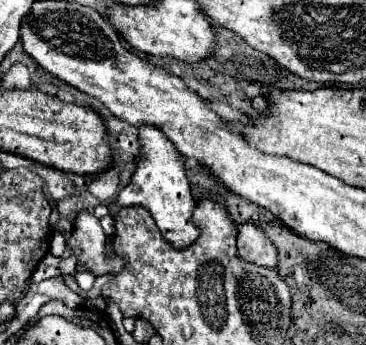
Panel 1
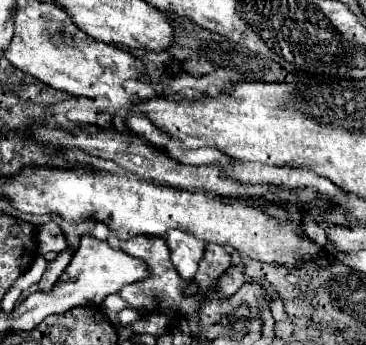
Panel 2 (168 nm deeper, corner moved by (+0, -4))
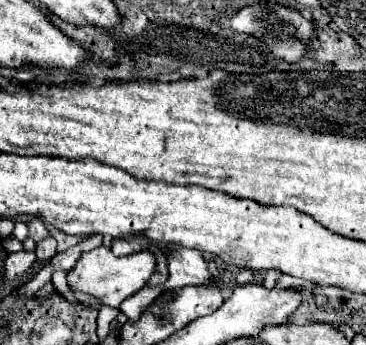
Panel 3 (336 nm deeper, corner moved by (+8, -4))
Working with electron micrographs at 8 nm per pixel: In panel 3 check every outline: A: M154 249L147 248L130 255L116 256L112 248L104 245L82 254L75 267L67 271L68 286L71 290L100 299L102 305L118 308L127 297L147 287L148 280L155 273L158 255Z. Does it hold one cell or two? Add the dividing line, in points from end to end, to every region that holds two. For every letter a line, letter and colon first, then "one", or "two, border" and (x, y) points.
A: one

